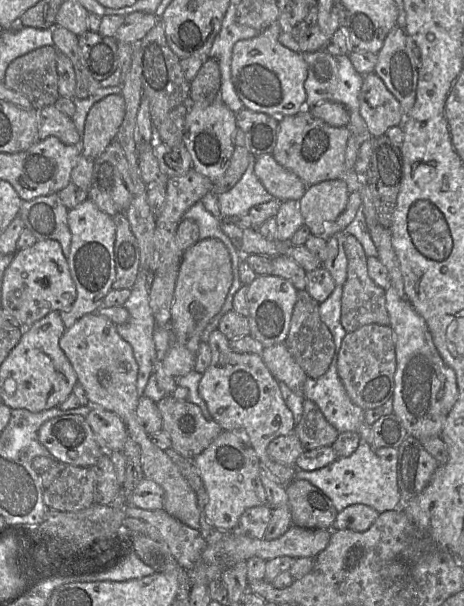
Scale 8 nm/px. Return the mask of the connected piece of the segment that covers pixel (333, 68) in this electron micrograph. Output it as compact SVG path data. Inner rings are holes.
M325 49L301 53L307 64L307 78L304 88L307 94L306 109L324 101L333 101L346 107L350 114L349 128L353 136L363 139L367 136L366 125L360 113L360 91L364 76L354 68L348 55L332 55Z

